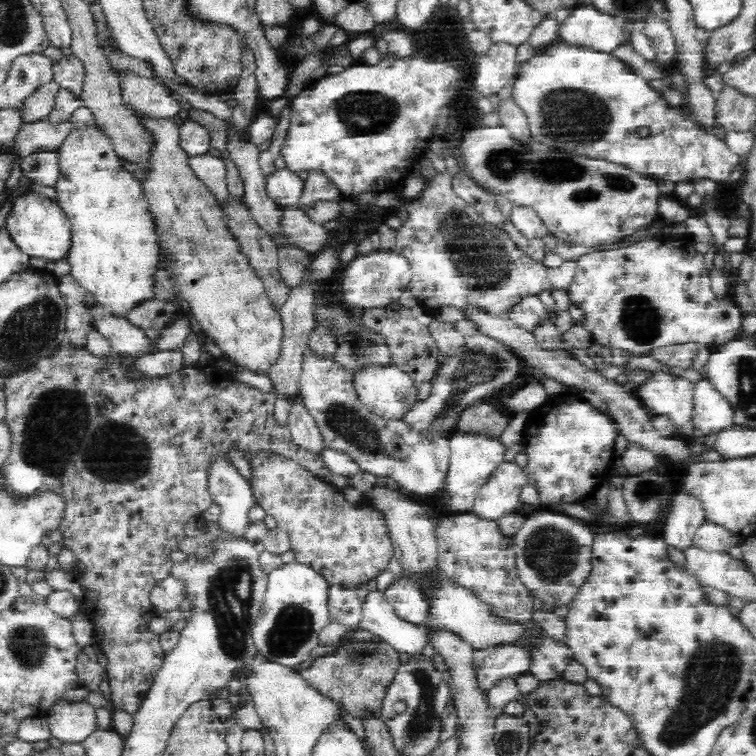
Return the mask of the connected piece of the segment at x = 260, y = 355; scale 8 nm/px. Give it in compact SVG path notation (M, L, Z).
M142 117L144 126L156 133L156 148L152 162L148 166L148 182L142 184L144 198L155 221L155 231L161 251L174 255L174 279L180 285L181 299L190 305L192 316L200 324L221 354L226 356L234 367L258 375L268 375L280 360L283 352L285 329L279 308L268 295L263 280L255 273L254 267L240 252L234 237L228 232L221 208L215 195L191 170L187 154L179 145L179 127L171 120L148 120Z

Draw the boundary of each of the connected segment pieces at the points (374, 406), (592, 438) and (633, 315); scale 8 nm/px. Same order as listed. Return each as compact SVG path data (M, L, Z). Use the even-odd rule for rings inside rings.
M366 362L351 374L352 387L357 392L360 402L376 415L401 418L401 414L417 402L416 387L412 385L412 380L406 372L396 366L379 364L379 362L376 364L375 362Z
M554 395L540 408L531 410L521 438L526 455L523 469L527 474L527 484L538 490L538 504L544 504L545 509L552 510L560 504L584 503L591 499L596 490L610 478L616 459L616 438L620 433L616 419L608 411L592 406L579 395Z
M658 235L647 236L620 249L585 251L578 258L570 293L588 314L588 325L585 323L584 326L591 332L592 341L640 357L668 344L724 345L737 339L742 334L743 312L732 296L718 298L714 294L706 260L703 254L695 251L694 243L688 235Z

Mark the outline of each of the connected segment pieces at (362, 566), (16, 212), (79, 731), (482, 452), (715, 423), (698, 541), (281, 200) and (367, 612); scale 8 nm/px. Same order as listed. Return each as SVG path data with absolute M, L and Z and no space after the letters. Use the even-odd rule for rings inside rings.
M258 450L249 456L250 486L256 504L260 505L268 516L276 519L277 526L289 536L290 550L294 552L295 561L305 564L324 577L328 587L342 587L356 593L366 587L388 570L388 564L395 556L394 545L390 538L390 523L386 511L378 508L374 499L360 498L352 503L341 490L331 482L316 476L295 460L271 452Z
M31 192L14 197L12 201L13 208L7 215L6 225L20 250L51 263L68 257L71 248L71 224L55 201L43 194Z
M86 700L74 703L58 703L46 714L51 736L56 740L83 742L97 725L95 709Z
M454 431L450 434L450 464L448 470L448 503L442 502L445 514L468 513L473 507L477 490L486 482L492 471L504 461L506 446L500 435L488 433Z
M707 379L695 384L689 424L693 428L692 432L698 435L717 435L734 426L732 405Z
M707 520L704 524L700 525L700 528L696 529L692 543L709 551L726 552L728 548L739 547L743 543L743 538Z
M288 167L276 169L266 178L268 195L276 201L281 208L285 206L297 206L302 196L304 178L300 171L292 171Z
M382 591L366 596L357 628L369 630L409 656L421 655L428 643L424 625L402 620Z

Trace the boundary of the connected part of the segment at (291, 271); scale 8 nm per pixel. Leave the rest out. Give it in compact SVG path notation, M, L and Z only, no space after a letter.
M290 243L277 247L279 273L284 277L284 281L290 285L290 288L300 282L303 277L302 273L310 262L311 255L302 247L291 245Z

